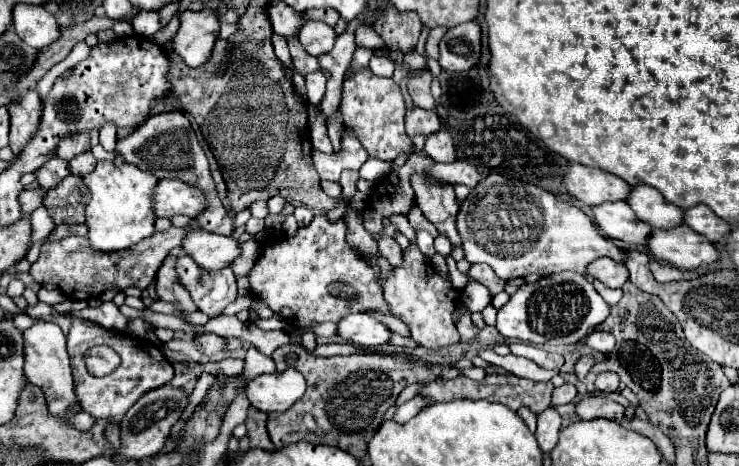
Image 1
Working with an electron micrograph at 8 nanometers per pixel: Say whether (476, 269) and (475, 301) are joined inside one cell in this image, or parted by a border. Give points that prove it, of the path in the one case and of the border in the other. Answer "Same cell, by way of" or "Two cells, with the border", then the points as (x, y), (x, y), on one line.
Two cells, with the border (468, 279), (476, 280), (478, 283), (481, 283), (483, 284), (483, 286), (486, 286), (489, 289), (489, 292), (491, 293), (492, 297)

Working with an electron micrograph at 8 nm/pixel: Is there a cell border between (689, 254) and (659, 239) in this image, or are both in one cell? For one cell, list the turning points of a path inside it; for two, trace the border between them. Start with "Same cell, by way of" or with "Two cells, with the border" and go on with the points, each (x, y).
Same cell, by way of (684, 250)

